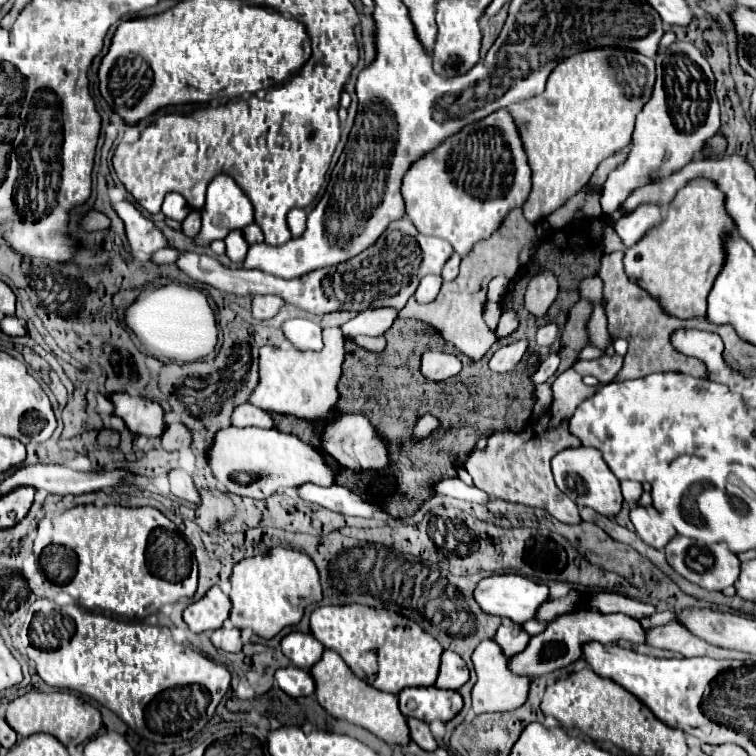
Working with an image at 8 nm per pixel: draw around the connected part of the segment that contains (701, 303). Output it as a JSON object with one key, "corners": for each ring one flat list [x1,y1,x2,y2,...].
{"corners":[[692,179,686,187,682,187,676,197,670,201,664,221,652,227,634,247,630,247,624,255,624,271,630,279,638,281,640,287,656,299,662,311,676,319,692,319,706,313,706,297,710,287,722,267,724,251,722,251,722,233,732,231,734,221,726,215,724,195,714,187,708,179]]}

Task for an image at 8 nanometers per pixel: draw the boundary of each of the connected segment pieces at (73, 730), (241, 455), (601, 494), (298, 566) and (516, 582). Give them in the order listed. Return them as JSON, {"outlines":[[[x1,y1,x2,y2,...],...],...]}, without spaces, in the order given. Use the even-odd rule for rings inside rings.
{"outlines":[[[30,691,30,693,14,699,8,705,6,721,22,737,28,737,34,733,48,733,48,735,54,735,66,747,70,747,70,745,76,747,98,733,98,729,102,725,102,715,94,705,86,703,84,699,80,699,78,695,72,695,72,693]],[[226,427,216,431,212,445,206,449,206,459,212,475,226,487,228,493,252,499,264,499,278,487,298,487,304,483,328,487,334,483,336,473,312,445,300,441,296,435,258,427]],[[574,447,560,451,552,459,552,473,554,481,560,487,564,495,568,495,578,507,590,507,600,515,606,515,614,519,620,509,622,509,622,491,620,491,620,481,614,477,610,467,604,463,602,453,594,447]],[[274,547,266,555,246,557,234,565,230,581,232,611,228,619,234,623,234,627,250,627,264,639,272,639,284,627,300,623,304,609,322,601,322,589,314,561,294,549]],[[492,575,488,579,482,579,474,591,474,597,478,601,478,605,490,613,490,615,498,615,498,617,508,617,514,623,526,623,528,619,534,619,534,615,538,613,540,605,546,603,550,599,550,591,546,585,542,583,534,583,528,577,522,575]]]}

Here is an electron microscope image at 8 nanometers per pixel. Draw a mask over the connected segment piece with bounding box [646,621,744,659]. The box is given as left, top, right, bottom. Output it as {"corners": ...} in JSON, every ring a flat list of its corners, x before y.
{"corners":[[668,623,668,625,658,625,646,629,646,645,658,647,658,649,668,649,674,653,680,653,682,657,712,657,712,659,744,659,744,653,714,647,706,643,704,639,698,639,694,633,690,633,684,625,680,623]]}

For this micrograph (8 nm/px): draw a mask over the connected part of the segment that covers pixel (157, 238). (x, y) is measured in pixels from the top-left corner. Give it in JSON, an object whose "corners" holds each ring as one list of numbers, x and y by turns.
{"corners":[[128,201,112,203,112,209,118,213,118,217,124,221,126,227,126,237,132,247,132,251,142,251,142,253,156,253,160,247,166,247,164,235,156,229,156,225,142,217,142,213]]}

